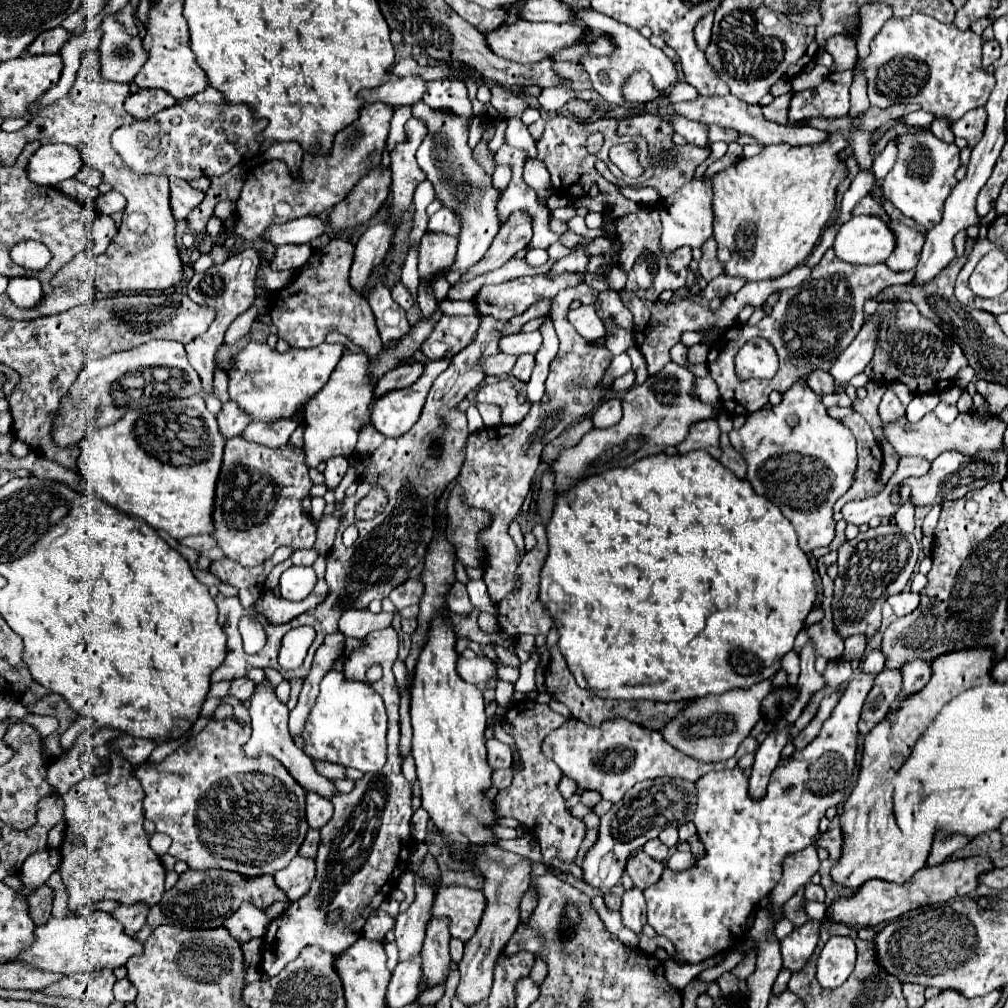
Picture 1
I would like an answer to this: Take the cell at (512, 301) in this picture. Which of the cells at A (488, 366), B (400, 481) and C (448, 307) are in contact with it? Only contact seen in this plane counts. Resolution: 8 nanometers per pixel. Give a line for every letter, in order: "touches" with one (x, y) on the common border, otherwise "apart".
A: apart
B: touches (513, 316)
C: touches (476, 307)

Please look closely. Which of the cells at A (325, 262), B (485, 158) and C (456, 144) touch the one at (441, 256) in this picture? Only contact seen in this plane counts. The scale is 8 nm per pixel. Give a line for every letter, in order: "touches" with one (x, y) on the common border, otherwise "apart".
A: apart
B: apart
C: touches (454, 257)

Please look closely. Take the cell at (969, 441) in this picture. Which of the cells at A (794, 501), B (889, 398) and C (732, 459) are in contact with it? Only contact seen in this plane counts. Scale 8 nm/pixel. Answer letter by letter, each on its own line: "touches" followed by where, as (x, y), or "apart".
A: apart
B: touches (893, 422)
C: apart

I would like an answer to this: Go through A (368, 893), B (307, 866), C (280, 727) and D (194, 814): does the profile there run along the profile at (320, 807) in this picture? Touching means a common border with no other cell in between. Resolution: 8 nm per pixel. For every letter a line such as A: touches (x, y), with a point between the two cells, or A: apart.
A: touches (331, 816)
B: apart
C: touches (319, 794)
D: touches (304, 810)

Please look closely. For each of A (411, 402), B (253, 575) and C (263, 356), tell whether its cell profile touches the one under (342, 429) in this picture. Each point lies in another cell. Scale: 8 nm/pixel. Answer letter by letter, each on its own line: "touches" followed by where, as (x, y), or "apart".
A: touches (370, 410)
B: apart
C: touches (327, 380)

